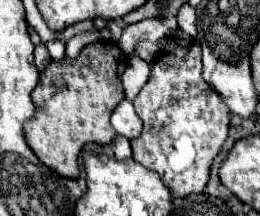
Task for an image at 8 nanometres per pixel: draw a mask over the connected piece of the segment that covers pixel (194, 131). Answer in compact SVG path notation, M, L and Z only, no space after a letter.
M196 41L172 53L164 53L152 63L148 83L134 99L134 109L144 123L142 135L130 141L134 161L156 171L174 197L202 193L212 161L226 141L230 111L222 97L202 79L200 45Z

